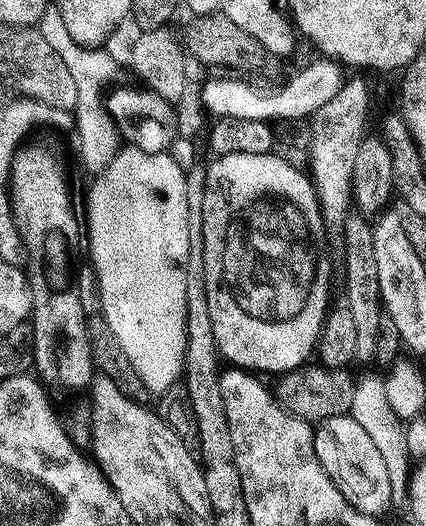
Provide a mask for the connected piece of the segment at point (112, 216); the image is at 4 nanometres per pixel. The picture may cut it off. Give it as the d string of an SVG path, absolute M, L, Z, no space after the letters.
M126 144L121 147L106 169L92 178L93 186L89 189L89 202L85 205L85 213L89 216L89 257L93 260L93 269L97 272L95 290L101 297L101 310L110 330L114 333L119 346L127 353L127 358L135 367L139 377L149 389L150 394L160 395L182 380L185 372L185 328L187 327L187 261L188 261L188 231L187 231L187 183L186 170L175 163L168 153L152 154L140 150L139 147Z

